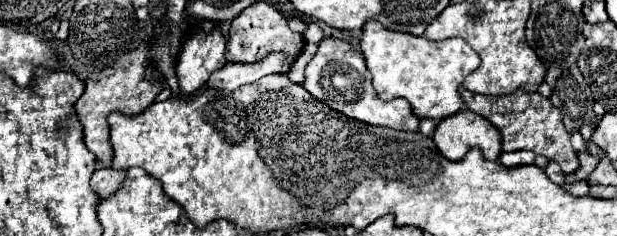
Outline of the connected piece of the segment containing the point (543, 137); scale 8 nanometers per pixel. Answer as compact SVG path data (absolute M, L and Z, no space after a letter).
M460 90L464 106L480 116L484 116L490 124L494 124L502 136L502 150L514 152L514 150L532 150L534 154L542 154L548 160L554 160L560 164L564 174L570 174L578 168L578 156L576 150L570 144L570 132L566 132L562 124L560 112L550 104L548 98L540 96L538 92L524 92L516 90L512 94L504 96L482 96L474 94L470 90Z

